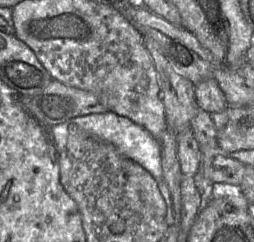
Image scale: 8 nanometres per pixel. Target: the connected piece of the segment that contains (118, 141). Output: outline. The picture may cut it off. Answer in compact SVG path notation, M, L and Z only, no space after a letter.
M107 111L105 113L94 113L85 116L78 116L62 124L49 128L55 147L57 149L57 154L65 147L67 143L69 135L68 126L70 123L79 126L82 130L95 138L113 144L121 155L131 159L146 169L157 181L159 190L166 202L167 212L165 221L167 225L171 226L174 224L172 197L169 188L163 179L161 146L155 137L153 137L145 128L134 123L127 117L120 116L111 111Z

